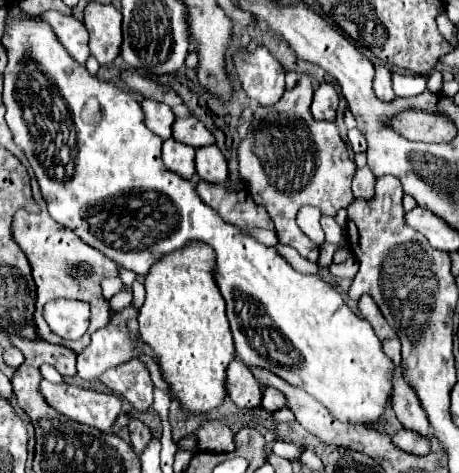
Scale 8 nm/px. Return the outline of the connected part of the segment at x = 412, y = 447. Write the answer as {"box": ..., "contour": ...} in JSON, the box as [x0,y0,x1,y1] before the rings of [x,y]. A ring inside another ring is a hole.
{"box":[392,428,430,456],"contour":[[[404,428],[396,436],[392,436],[392,444],[402,452],[408,452],[414,456],[424,456],[430,452],[430,440],[420,438],[418,434],[412,434],[412,430],[404,430]]]}

